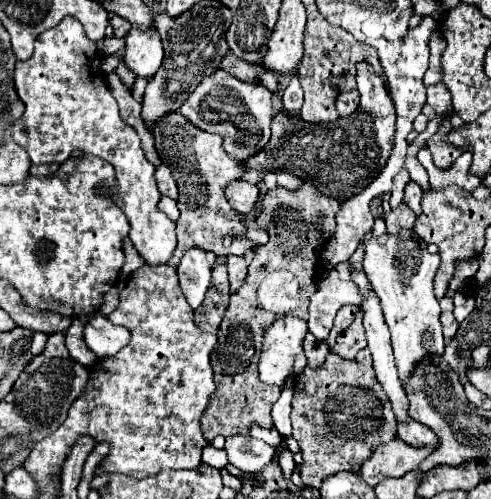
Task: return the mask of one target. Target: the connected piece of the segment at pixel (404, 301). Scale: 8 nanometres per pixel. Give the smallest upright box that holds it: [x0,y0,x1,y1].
[360,230,444,386]

